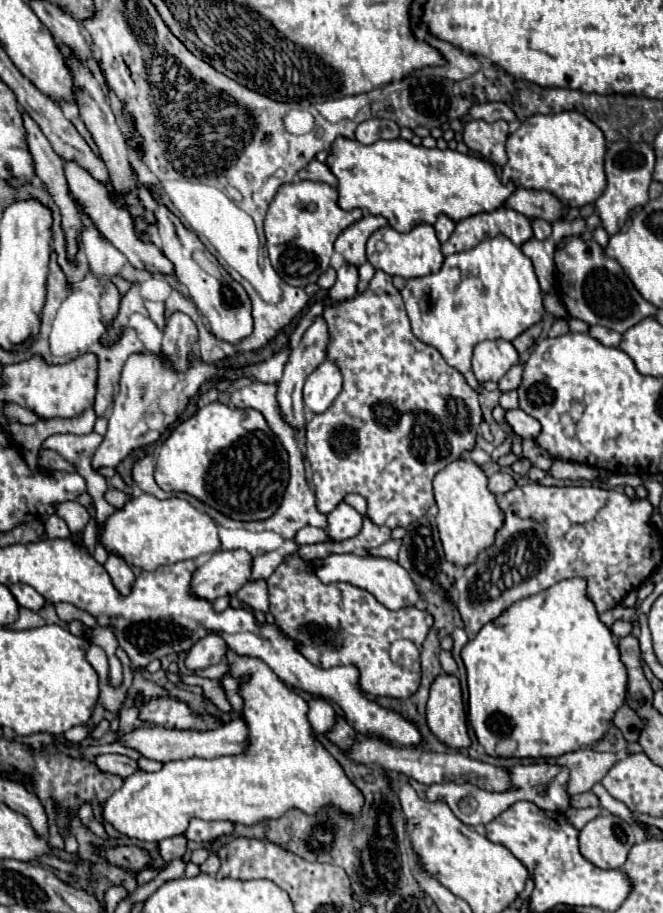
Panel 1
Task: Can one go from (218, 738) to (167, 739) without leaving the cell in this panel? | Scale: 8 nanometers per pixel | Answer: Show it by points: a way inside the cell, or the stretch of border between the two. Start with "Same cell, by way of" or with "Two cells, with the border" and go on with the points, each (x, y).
Same cell, by way of (192, 742)

